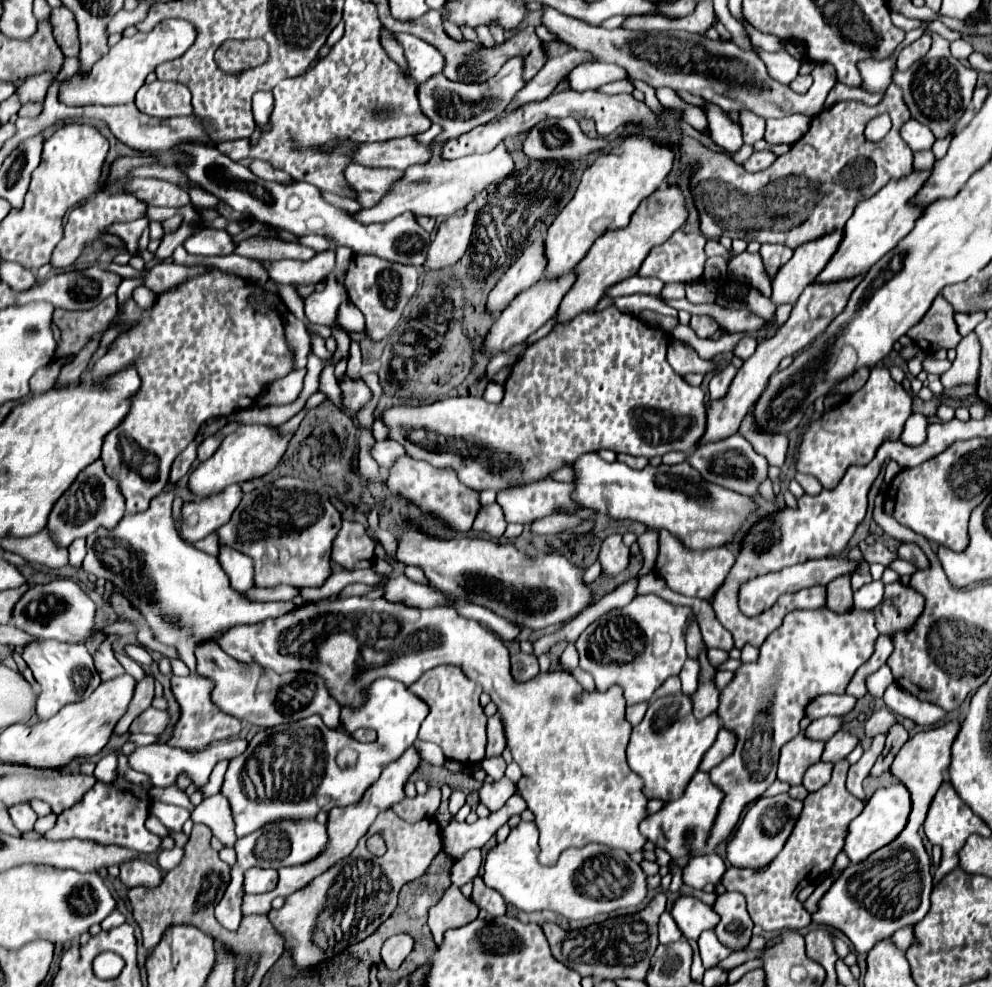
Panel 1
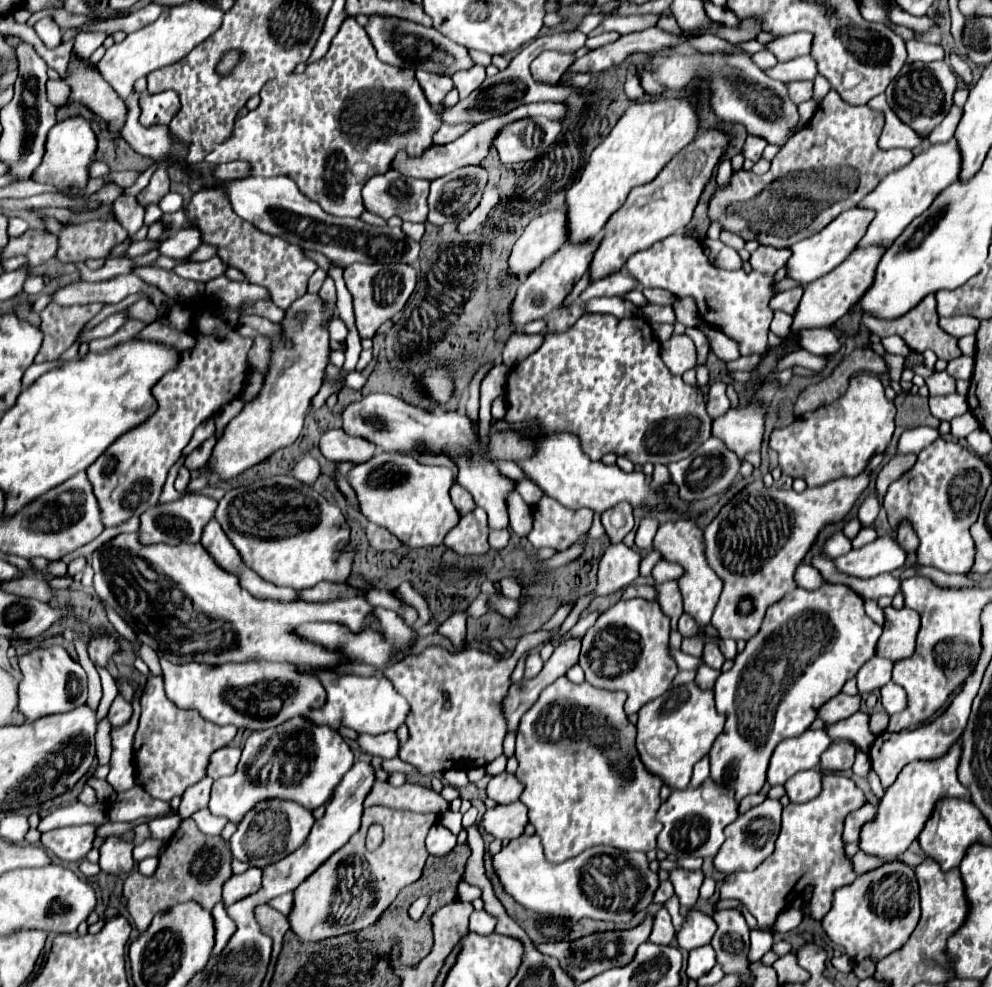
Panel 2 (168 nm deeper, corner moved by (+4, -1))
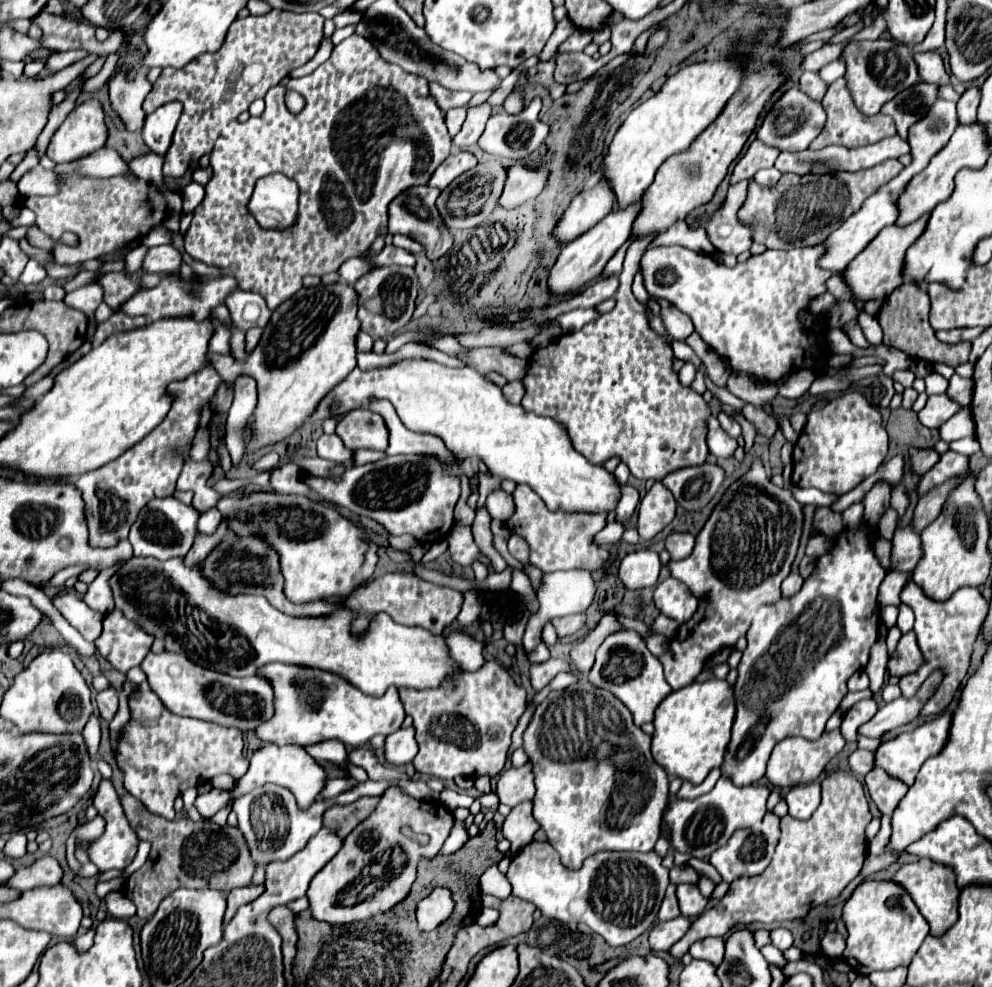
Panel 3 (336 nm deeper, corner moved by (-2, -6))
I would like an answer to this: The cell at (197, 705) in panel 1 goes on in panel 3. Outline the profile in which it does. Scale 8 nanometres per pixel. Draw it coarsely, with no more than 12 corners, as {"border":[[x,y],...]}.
{"border":[[132,693],[116,761],[126,791],[174,819],[174,799],[248,771],[242,731]]}

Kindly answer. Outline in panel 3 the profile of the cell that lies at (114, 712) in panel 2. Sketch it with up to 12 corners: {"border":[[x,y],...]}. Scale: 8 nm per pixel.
{"border":[[116,689],[96,695],[102,719],[112,721],[118,711]]}

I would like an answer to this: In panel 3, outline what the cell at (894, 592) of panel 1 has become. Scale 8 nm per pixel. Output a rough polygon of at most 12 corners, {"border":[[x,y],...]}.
{"border":[[916,633],[900,637],[888,661],[892,675],[914,673],[922,663]]}

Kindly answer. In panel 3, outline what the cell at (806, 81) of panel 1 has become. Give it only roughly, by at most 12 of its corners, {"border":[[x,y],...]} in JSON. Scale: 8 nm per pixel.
{"border":[[802,73],[798,87],[820,101],[828,85],[816,73]]}

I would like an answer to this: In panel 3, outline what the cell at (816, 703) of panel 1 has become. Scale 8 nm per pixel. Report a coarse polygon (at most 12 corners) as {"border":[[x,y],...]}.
{"border":[[874,699],[858,701],[842,719],[846,741],[856,741],[858,727],[876,715]]}

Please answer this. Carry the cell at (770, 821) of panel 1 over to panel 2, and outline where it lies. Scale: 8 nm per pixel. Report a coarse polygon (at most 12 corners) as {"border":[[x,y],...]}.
{"border":[[766,798],[726,828],[714,856],[724,874],[774,852],[782,804]]}

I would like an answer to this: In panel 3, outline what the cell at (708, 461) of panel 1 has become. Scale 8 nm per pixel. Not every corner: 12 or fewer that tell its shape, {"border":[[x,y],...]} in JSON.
{"border":[[718,463],[682,467],[662,483],[686,511],[700,511],[724,483]]}

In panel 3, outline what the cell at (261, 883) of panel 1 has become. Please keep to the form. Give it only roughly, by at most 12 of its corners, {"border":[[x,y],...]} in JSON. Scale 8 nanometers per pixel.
{"border":[[250,883],[232,889],[224,925],[230,923],[238,907],[254,901],[264,885]]}

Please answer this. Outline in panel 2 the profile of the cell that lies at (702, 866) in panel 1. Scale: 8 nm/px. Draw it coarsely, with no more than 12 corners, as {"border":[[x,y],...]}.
{"border":[[674,870],[670,882],[680,906],[694,908],[704,874]]}

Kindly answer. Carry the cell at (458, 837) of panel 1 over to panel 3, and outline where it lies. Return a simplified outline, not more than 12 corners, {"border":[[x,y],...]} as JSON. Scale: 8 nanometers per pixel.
{"border":[[532,801],[516,805],[502,825],[512,853],[538,831]]}

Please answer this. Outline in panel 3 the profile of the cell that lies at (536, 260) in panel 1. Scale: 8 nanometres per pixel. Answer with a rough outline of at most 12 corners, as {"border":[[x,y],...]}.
{"border":[[606,181],[572,199],[552,239],[560,247],[592,229],[614,205]]}

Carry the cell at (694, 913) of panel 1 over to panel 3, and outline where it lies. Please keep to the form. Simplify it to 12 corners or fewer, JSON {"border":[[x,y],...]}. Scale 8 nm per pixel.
{"border":[[708,937],[690,947],[694,959],[720,965],[724,939]]}

